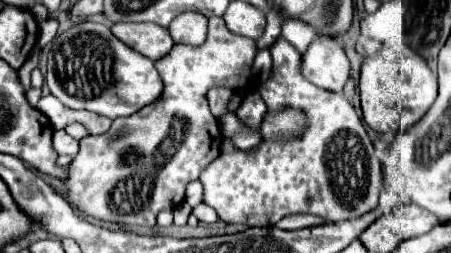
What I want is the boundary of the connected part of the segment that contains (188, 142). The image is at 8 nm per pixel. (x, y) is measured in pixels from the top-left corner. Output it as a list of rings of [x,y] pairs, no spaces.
[[[221,17],[209,19],[207,41],[199,47],[173,45],[169,55],[155,61],[155,67],[163,79],[163,95],[137,111],[131,117],[115,119],[111,129],[105,135],[89,135],[81,139],[81,149],[73,163],[69,165],[69,179],[63,183],[69,191],[71,205],[79,207],[87,215],[107,221],[107,223],[133,223],[133,225],[155,225],[157,213],[167,207],[177,207],[185,199],[185,187],[189,181],[199,179],[201,169],[213,161],[221,151],[221,131],[218,119],[215,119],[207,105],[209,87],[225,85],[229,89],[247,89],[251,81],[251,63],[257,55],[255,41],[233,35],[227,31]]]

